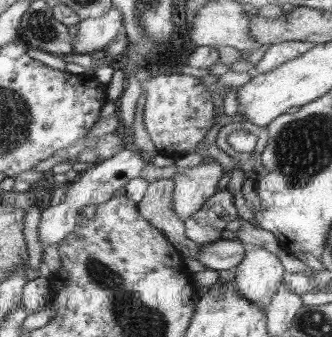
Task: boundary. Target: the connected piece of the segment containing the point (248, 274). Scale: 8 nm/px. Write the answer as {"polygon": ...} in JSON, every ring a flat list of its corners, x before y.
{"polygon":[[248,247,244,260,234,270,234,282,240,296,266,310,285,273,280,258,267,249]]}

